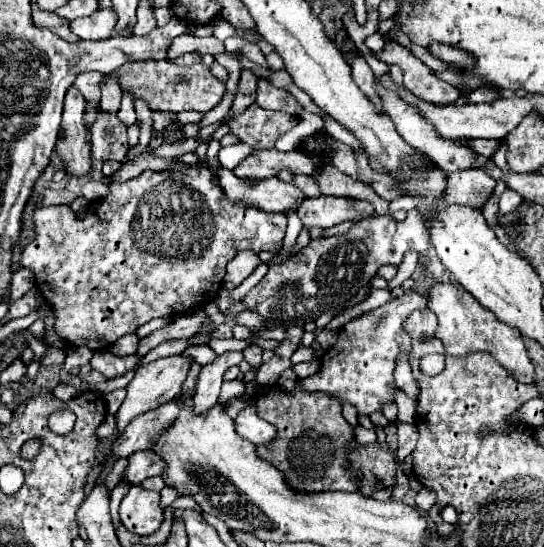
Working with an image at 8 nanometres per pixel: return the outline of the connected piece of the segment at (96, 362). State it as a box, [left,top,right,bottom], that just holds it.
[91,350,139,378]

